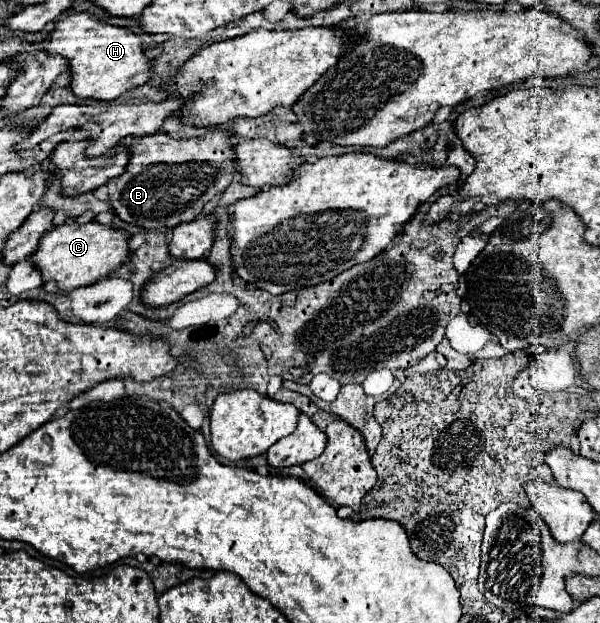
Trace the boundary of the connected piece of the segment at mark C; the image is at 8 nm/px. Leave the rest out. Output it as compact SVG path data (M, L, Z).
M66 221L48 231L46 237L40 239L38 249L30 257L30 261L42 273L44 285L54 281L62 293L70 293L76 287L86 287L108 277L110 271L120 267L128 257L130 257L128 235L124 231L100 225L96 221L84 225L78 225L76 221Z

